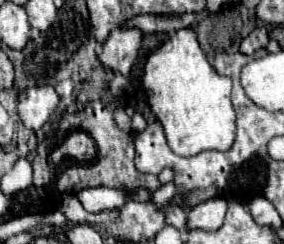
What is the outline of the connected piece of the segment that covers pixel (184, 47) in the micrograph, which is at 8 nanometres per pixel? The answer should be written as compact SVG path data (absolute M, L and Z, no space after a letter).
M194 28L176 30L172 40L166 40L148 56L142 86L152 112L164 126L168 146L174 154L194 156L204 150L230 150L236 130L236 114L230 102L232 82L214 70L198 44Z

